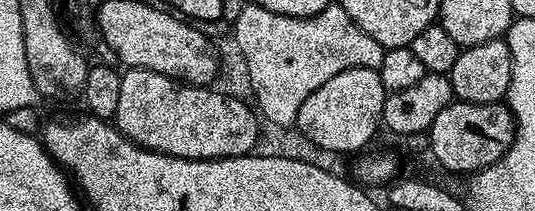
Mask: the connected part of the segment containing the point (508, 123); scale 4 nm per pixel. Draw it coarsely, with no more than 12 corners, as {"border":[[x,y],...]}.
{"border":[[452,100],[429,153],[451,173],[497,163],[515,138],[506,104]]}

